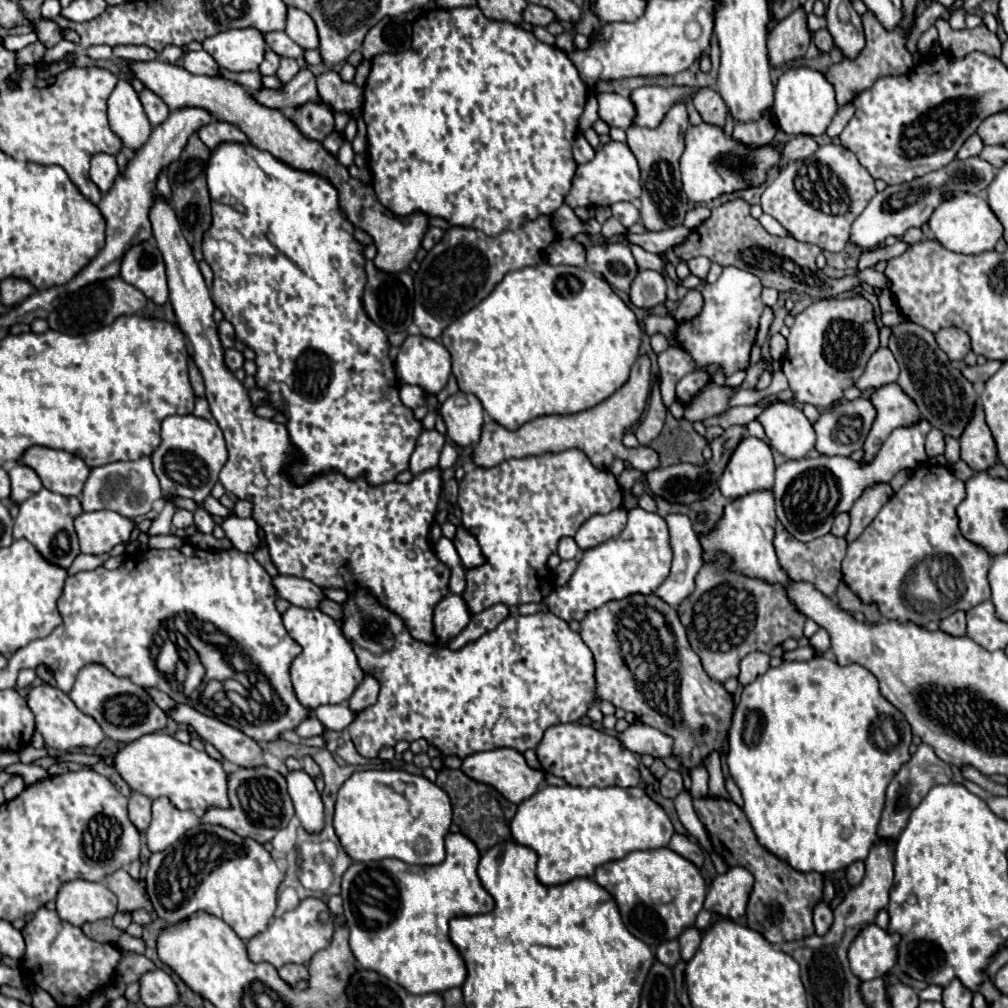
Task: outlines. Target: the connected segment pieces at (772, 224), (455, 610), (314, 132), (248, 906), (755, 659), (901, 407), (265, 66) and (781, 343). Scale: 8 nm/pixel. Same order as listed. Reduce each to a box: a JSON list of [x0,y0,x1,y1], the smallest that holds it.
[[758,213,788,235],[434,595,470,647],[290,101,334,143],[146,825,284,941],[738,651,770,685],[864,383,922,461],[260,49,280,75],[770,333,786,359]]

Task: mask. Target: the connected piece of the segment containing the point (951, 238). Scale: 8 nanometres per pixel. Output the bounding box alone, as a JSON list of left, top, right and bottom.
[928,195,1002,253]

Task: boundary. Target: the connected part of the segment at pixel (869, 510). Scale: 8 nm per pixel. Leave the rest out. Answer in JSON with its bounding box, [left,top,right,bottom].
[846,483,894,543]

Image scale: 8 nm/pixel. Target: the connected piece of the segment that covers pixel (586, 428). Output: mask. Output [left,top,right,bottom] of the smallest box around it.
[472,357,650,469]

